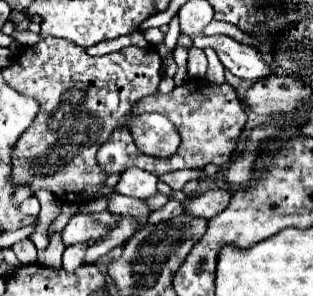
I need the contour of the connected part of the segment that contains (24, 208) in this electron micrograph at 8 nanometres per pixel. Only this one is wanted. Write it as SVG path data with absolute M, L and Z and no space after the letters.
M36 196L26 198L26 200L20 204L20 212L26 214L26 216L38 216L38 212L40 212L40 202L36 200Z

